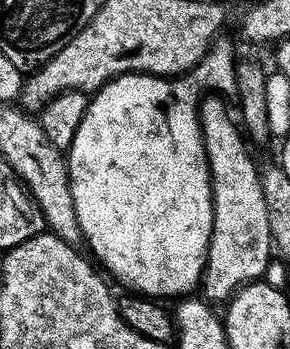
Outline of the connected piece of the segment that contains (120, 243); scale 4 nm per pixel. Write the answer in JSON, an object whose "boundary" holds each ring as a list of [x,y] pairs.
{"boundary":[[[220,35],[202,57],[200,63],[194,65],[189,73],[179,74],[173,79],[154,77],[150,73],[125,73],[111,79],[107,85],[103,85],[90,97],[90,106],[80,123],[80,131],[76,131],[76,139],[72,139],[70,144],[68,150],[70,194],[72,195],[72,203],[76,207],[76,219],[82,228],[85,244],[90,244],[91,250],[89,249],[89,252],[96,258],[97,264],[111,278],[114,276],[126,288],[123,290],[129,291],[131,294],[151,299],[164,299],[162,297],[182,299],[193,294],[190,293],[193,289],[195,292],[199,288],[202,272],[206,266],[206,252],[210,246],[212,215],[214,214],[212,211],[212,195],[210,194],[210,168],[206,158],[206,148],[202,142],[201,98],[208,92],[222,95],[227,95],[226,93],[232,95],[237,92],[235,87],[235,67],[238,62],[238,55],[236,55],[235,43],[226,36]]]}

